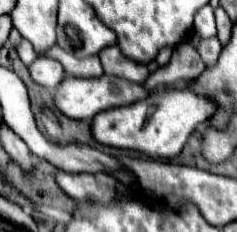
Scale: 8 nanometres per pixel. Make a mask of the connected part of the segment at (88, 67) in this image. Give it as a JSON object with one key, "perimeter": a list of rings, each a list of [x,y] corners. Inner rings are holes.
{"perimeter":[[[54,45],[54,47],[50,47],[50,51],[46,51],[44,55],[54,57],[54,59],[58,59],[60,63],[64,63],[66,73],[68,73],[68,75],[74,75],[74,77],[98,77],[98,75],[102,75],[102,73],[104,73],[98,57],[76,59],[76,57],[68,55],[66,51],[58,49],[56,45]]]}

